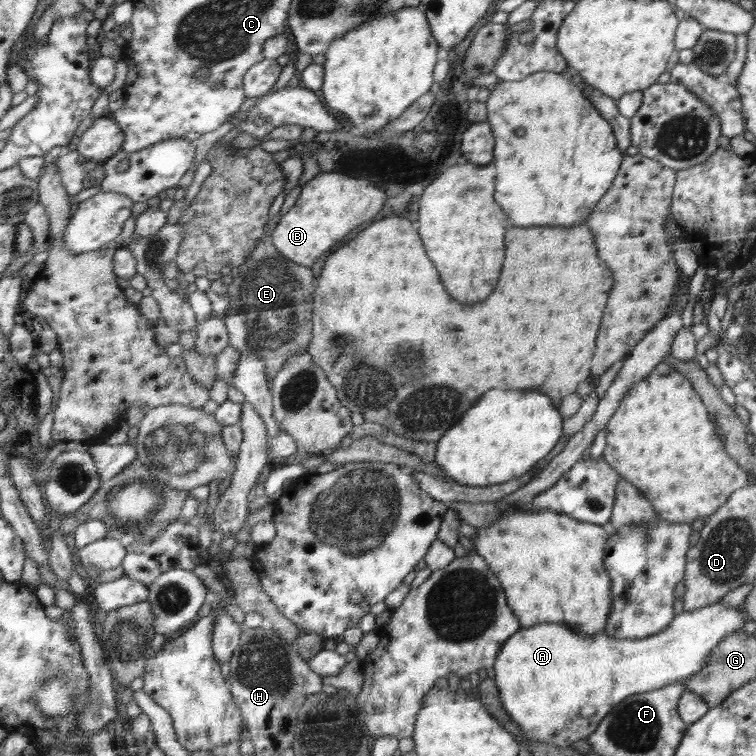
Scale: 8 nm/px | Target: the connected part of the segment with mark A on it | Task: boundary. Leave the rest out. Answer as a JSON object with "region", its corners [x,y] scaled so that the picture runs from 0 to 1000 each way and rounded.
{"region":[[[952,795],[919,808],[903,808],[893,815],[881,833],[854,845],[819,845],[804,841],[800,835],[769,840],[738,824],[690,831],[665,852],[652,878],[664,935],[701,979],[730,988],[755,988],[762,980],[783,974],[798,951],[827,925],[884,905],[905,902],[929,886],[944,857],[963,840],[981,833],[987,821],[987,806],[962,803]]]}

